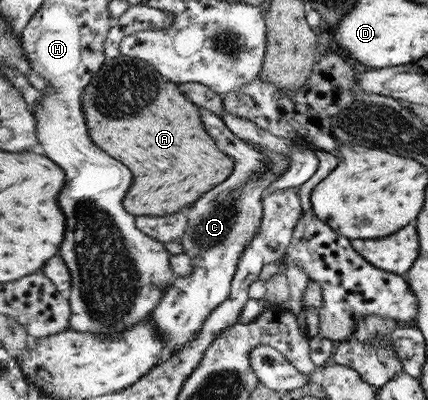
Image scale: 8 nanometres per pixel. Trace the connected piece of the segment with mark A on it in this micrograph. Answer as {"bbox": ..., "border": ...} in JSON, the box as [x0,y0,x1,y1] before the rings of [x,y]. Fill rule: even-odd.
{"bbox":[84,54,233,217],"border":[[[122,54],[114,59],[105,58],[105,63],[102,64],[100,71],[90,80],[90,85],[86,88],[84,105],[86,105],[86,119],[90,121],[90,137],[94,137],[94,141],[98,141],[98,145],[102,145],[102,149],[106,149],[106,153],[110,153],[110,157],[118,157],[118,161],[122,161],[124,165],[130,165],[130,169],[134,169],[134,189],[130,189],[130,197],[126,197],[125,207],[130,214],[136,216],[149,215],[150,217],[160,217],[181,212],[180,209],[182,209],[182,207],[188,207],[188,205],[194,203],[200,195],[204,195],[206,191],[210,191],[210,189],[214,189],[216,185],[220,185],[222,181],[226,181],[233,171],[233,161],[229,157],[226,157],[222,151],[218,151],[214,139],[204,131],[198,107],[196,107],[192,101],[188,101],[182,92],[178,91],[177,84],[162,77],[162,74],[158,72],[150,62]]]}

